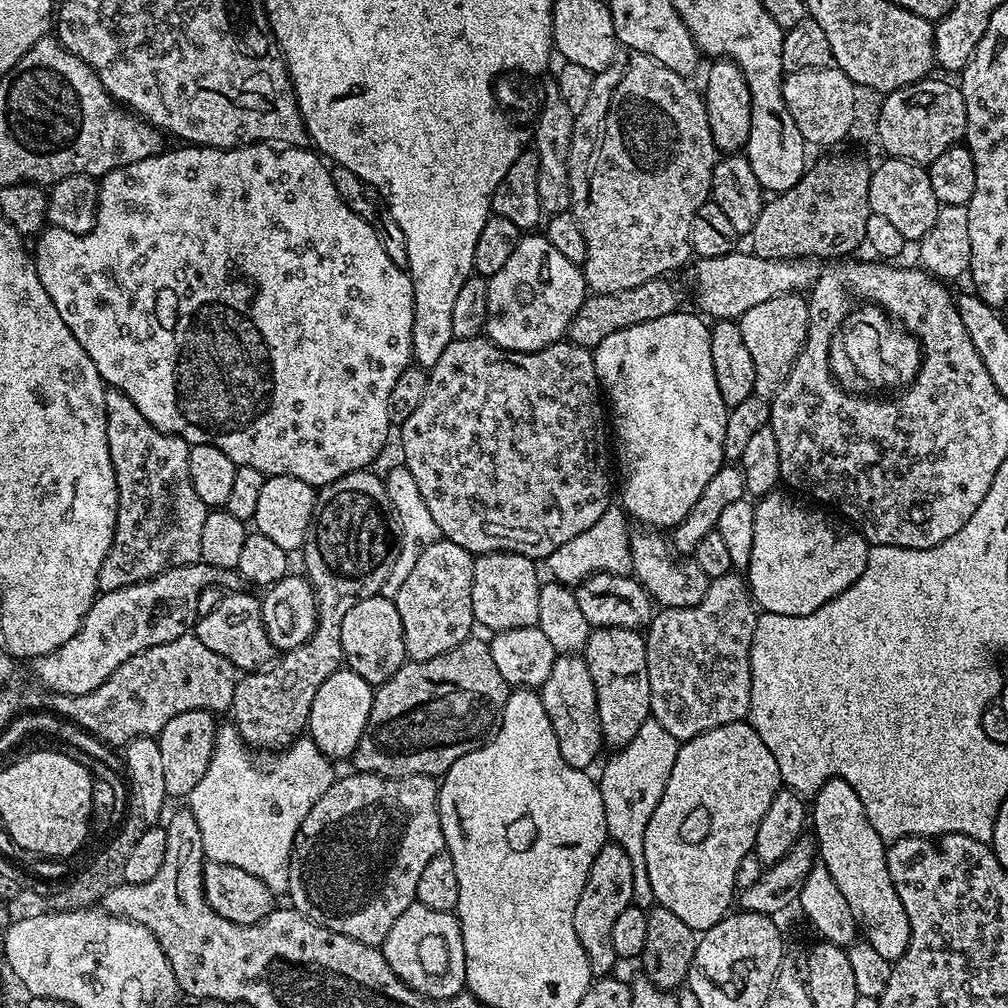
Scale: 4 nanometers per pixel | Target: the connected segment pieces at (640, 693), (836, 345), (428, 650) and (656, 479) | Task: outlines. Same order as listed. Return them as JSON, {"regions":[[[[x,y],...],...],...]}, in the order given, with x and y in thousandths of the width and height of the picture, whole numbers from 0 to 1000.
{"regions":[[[[617,621],[587,623],[577,650],[585,665],[585,673],[589,673],[595,733],[602,741],[604,738],[604,743],[620,742],[647,708],[639,631],[632,624]]],[[[853,305],[842,310],[823,339],[821,354],[825,374],[833,380],[834,385],[850,391],[877,391],[880,385],[892,386],[904,381],[915,356],[912,336],[890,321],[877,307]]],[[[439,534],[417,547],[392,594],[395,613],[399,613],[405,655],[435,653],[435,649],[450,645],[450,641],[469,630],[466,585],[470,577],[471,561],[469,549],[454,542],[454,538]]],[[[672,308],[661,312],[661,315],[649,315],[645,319],[637,319],[633,323],[621,323],[621,327],[613,327],[605,331],[605,335],[597,335],[595,342],[589,346],[591,355],[591,373],[595,376],[595,383],[602,400],[605,402],[605,409],[611,412],[611,425],[609,421],[609,440],[615,443],[613,448],[613,460],[619,463],[623,473],[619,476],[619,497],[617,503],[628,517],[636,516],[644,520],[647,526],[666,526],[670,524],[681,510],[685,510],[685,502],[692,498],[696,491],[696,485],[703,480],[704,474],[712,470],[712,466],[719,463],[720,457],[716,446],[716,431],[720,431],[720,415],[722,404],[716,399],[716,391],[712,391],[712,375],[708,375],[708,359],[704,355],[704,325],[693,313],[686,313],[680,308]]]]}

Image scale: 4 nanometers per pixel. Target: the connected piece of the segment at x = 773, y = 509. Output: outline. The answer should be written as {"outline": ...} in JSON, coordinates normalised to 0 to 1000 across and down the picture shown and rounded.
{"outline":[[[777,487],[763,488],[762,491],[755,492],[749,497],[750,509],[746,519],[746,545],[740,564],[740,578],[747,596],[757,606],[795,611],[812,605],[812,601],[819,601],[819,597],[823,597],[831,589],[835,589],[835,585],[851,577],[851,569],[859,565],[863,541],[854,528],[834,518],[828,511],[813,503],[801,504],[800,501],[793,500],[789,496],[791,495],[789,491]]]}

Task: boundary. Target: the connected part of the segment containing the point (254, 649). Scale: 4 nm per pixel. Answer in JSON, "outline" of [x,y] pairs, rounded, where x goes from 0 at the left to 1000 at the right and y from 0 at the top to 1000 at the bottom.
{"outline":[[[230,585],[223,589],[220,597],[208,605],[208,609],[195,614],[192,629],[207,645],[212,645],[212,649],[220,649],[220,653],[228,656],[234,664],[258,665],[271,654],[272,644],[262,624],[258,595],[242,586]]]}

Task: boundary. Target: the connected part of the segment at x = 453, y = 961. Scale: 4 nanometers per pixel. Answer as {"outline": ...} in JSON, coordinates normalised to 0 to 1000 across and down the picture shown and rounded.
{"outline":[[[410,895],[387,921],[379,943],[387,960],[417,988],[426,992],[445,992],[461,983],[462,946],[456,914],[449,906],[427,903],[427,899]]]}

